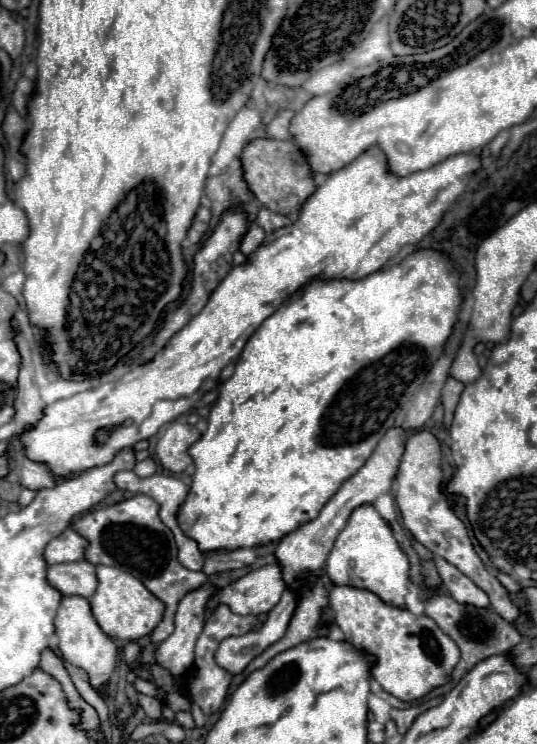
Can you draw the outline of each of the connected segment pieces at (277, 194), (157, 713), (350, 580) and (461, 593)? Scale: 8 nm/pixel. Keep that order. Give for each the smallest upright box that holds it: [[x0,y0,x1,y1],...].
[[242,138,316,216],[138,694,164,720],[326,506,408,606],[436,558,490,606]]

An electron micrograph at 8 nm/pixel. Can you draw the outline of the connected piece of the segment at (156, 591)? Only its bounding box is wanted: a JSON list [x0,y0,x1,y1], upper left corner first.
[72,494,208,644]

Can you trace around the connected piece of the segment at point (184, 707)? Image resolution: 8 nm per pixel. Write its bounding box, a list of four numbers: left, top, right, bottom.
[166,692,190,712]

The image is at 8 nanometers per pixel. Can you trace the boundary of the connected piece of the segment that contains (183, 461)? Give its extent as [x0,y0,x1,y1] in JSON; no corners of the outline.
[156,420,200,472]

